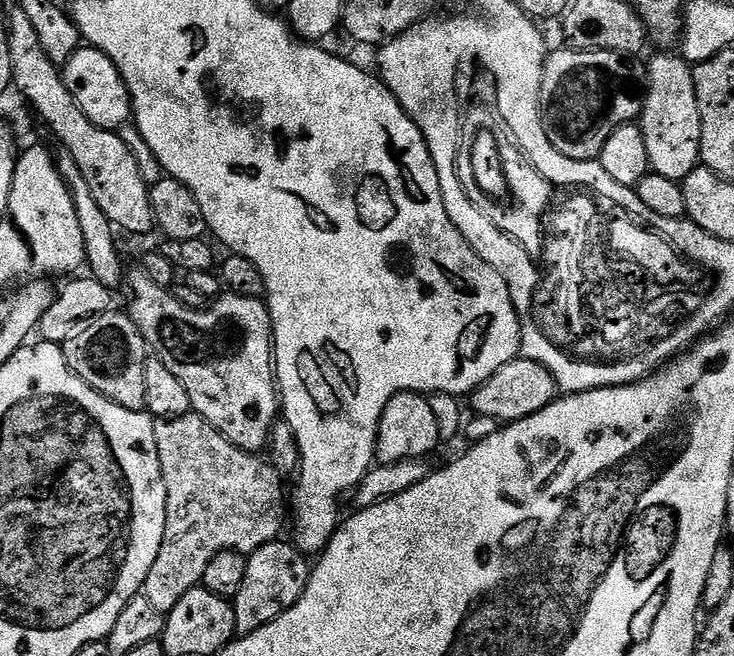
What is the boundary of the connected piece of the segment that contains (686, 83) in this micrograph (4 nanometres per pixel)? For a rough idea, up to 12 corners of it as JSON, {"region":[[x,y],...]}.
{"region":[[683,55],[646,64],[638,127],[655,175],[683,182],[702,126]]}

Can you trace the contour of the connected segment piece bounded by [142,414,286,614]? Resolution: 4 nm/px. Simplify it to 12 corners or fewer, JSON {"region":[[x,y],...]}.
{"region":[[201,416],[156,420],[166,614],[210,558],[281,539],[285,481]]}

